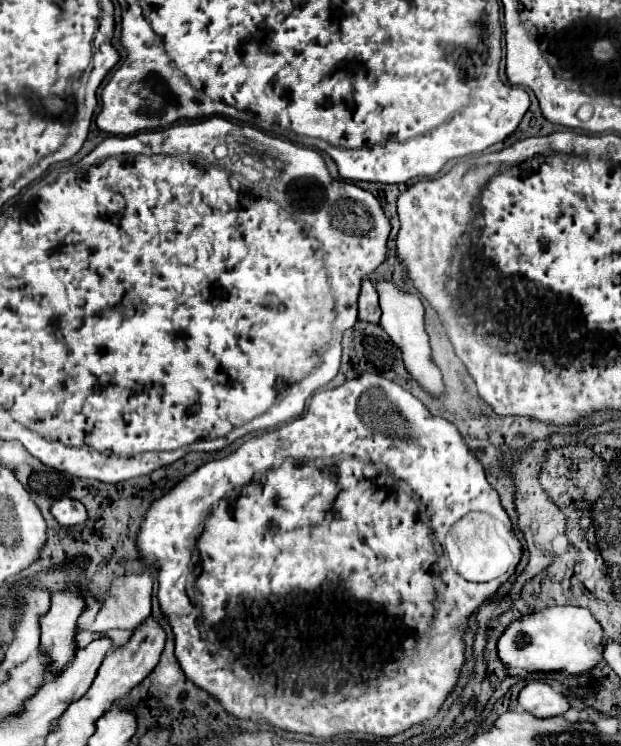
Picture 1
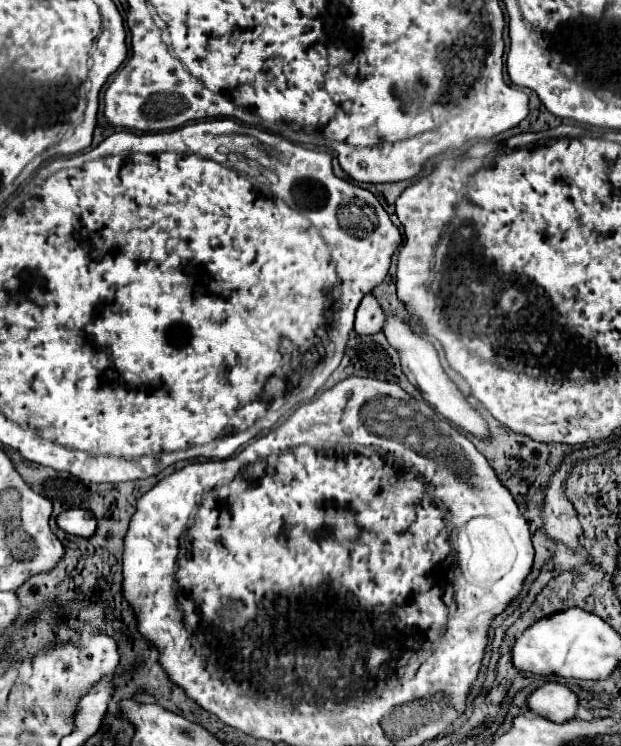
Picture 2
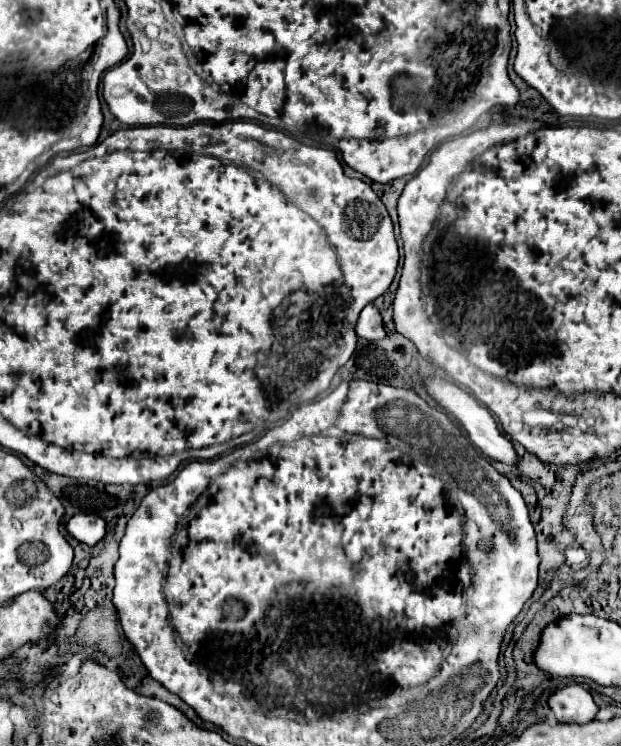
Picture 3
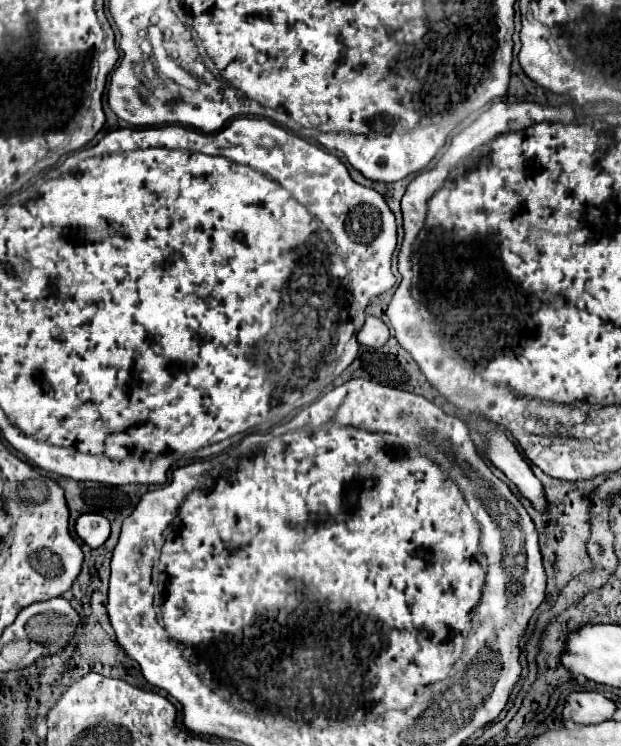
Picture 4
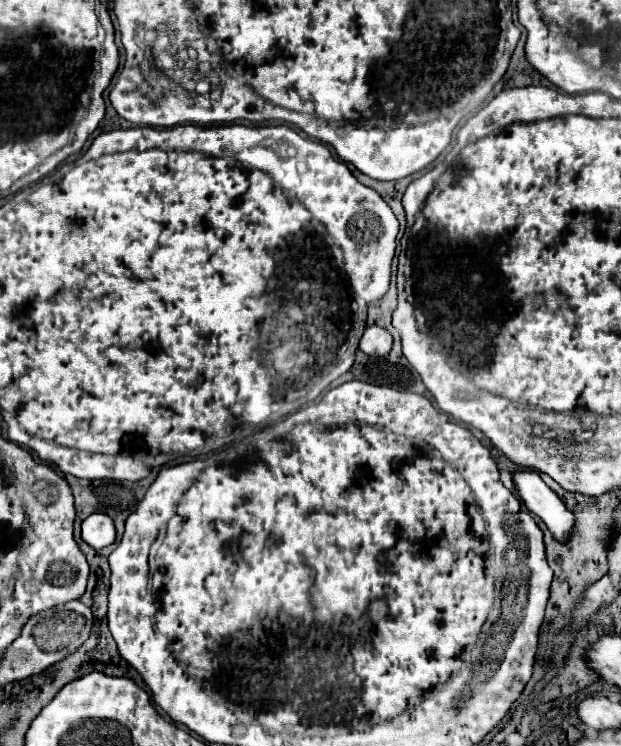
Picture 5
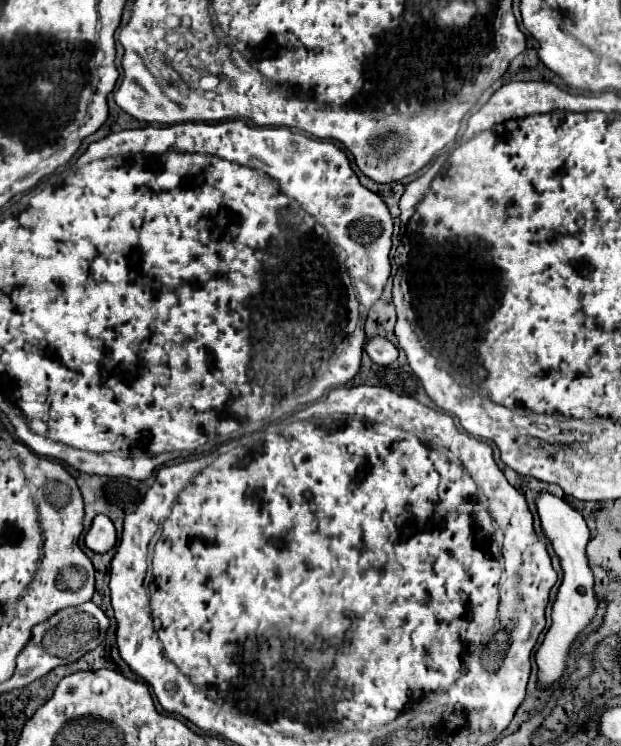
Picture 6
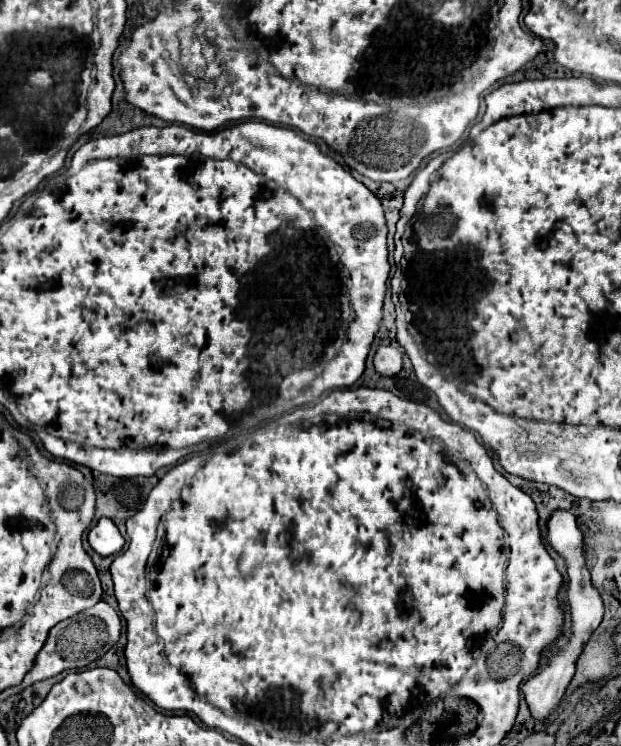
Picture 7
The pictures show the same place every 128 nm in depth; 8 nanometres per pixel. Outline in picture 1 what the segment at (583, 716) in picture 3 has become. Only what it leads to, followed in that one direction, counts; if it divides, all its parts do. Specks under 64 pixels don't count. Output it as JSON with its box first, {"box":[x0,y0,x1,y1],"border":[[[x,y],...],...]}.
{"box":[518,682,570,718],"border":[[[528,682],[518,696],[518,708],[536,718],[552,718],[564,716],[570,710],[570,704],[568,698],[556,692],[552,686],[544,682]]]}

